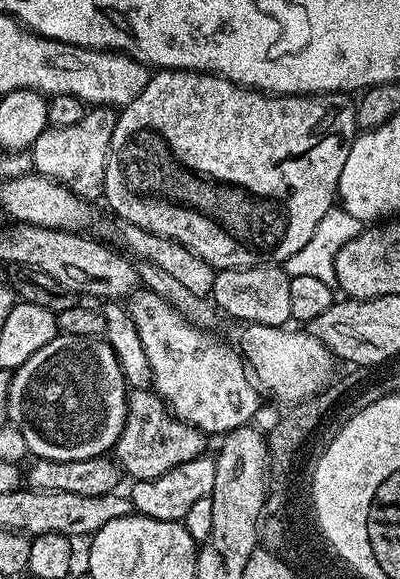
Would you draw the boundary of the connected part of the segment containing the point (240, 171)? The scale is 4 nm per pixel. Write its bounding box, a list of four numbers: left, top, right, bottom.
[103,69,358,271]

